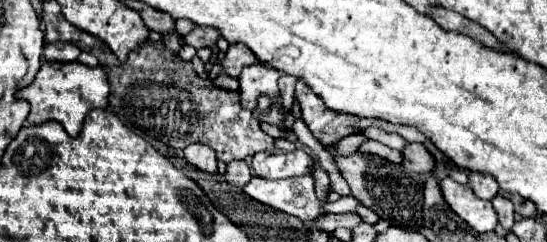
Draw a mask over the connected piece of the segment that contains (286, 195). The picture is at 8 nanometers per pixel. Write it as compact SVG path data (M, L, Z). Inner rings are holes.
M310 174L306 176L294 176L291 178L284 178L284 180L264 180L264 178L258 178L254 176L246 186L244 186L244 192L258 200L260 204L266 204L274 210L280 210L280 212L286 212L286 214L292 214L300 220L314 220L318 218L320 214L344 214L344 212L354 212L358 202L356 198L350 198L350 196L344 196L336 202L330 202L330 200L318 200L316 198L316 192L314 192L314 179Z

